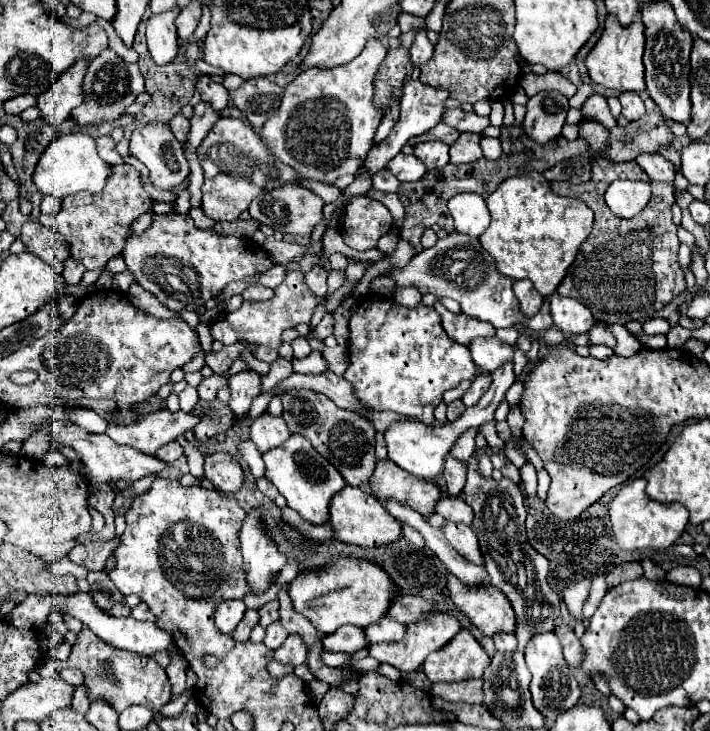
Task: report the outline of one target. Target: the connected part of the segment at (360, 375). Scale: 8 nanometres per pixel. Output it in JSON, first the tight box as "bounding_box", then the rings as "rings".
{"bounding_box":[344,296,476,424],"rings":[[[362,296],[358,302],[358,310],[352,312],[348,320],[350,342],[348,342],[348,356],[350,364],[344,372],[344,378],[352,382],[356,388],[356,396],[374,408],[374,410],[392,410],[404,416],[414,416],[424,424],[434,422],[434,406],[442,400],[442,394],[454,386],[458,386],[466,378],[476,376],[476,364],[466,346],[456,344],[442,328],[440,314],[424,304],[414,308],[406,308],[392,298],[374,298]]]}

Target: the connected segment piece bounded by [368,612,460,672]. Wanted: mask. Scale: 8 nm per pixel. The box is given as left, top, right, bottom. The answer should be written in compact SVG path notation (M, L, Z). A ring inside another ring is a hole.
M436 612L430 616L430 620L420 622L420 624L410 624L406 630L406 636L402 642L392 642L392 644L372 644L368 647L368 656L372 656L378 662L386 662L394 668L398 668L400 672L416 672L420 670L420 666L424 664L426 656L430 652L440 650L444 644L448 644L456 634L460 632L460 622L450 616L450 614L442 614Z

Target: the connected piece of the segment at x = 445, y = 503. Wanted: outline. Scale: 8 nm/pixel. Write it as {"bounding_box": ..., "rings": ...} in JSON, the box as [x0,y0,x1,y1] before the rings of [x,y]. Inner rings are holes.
{"bounding_box":[436,494,474,526],"rings":[[[442,494],[442,500],[436,502],[436,512],[450,522],[464,522],[468,526],[474,518],[472,508],[468,508],[468,504],[462,498],[450,498],[446,494]]]}

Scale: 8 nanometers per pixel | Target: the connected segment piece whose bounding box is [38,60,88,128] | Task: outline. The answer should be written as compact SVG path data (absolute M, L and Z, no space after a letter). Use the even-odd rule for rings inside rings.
M80 60L76 62L68 72L60 76L60 80L44 94L38 96L38 108L42 112L42 118L58 128L64 120L70 118L70 112L82 104L82 80L86 74L88 62Z

